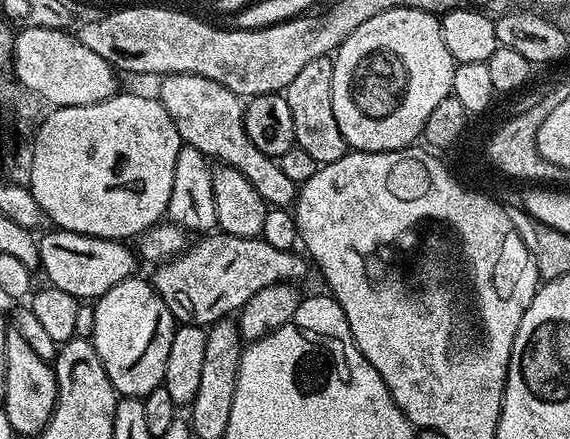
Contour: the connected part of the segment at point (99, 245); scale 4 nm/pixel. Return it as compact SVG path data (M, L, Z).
M55 228L54 233L38 237L40 269L46 272L51 286L79 299L97 299L112 291L116 283L135 276L139 272L139 258L125 240L112 237L93 237L83 233L73 233L67 229Z

